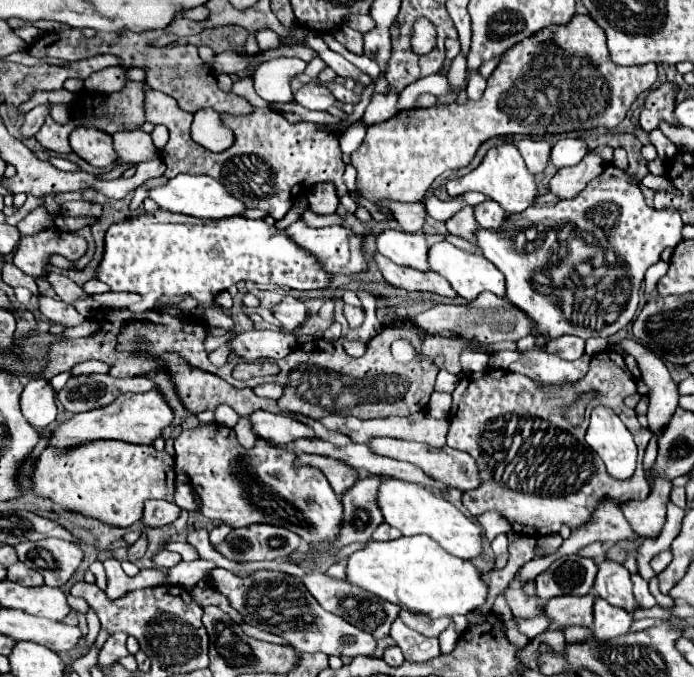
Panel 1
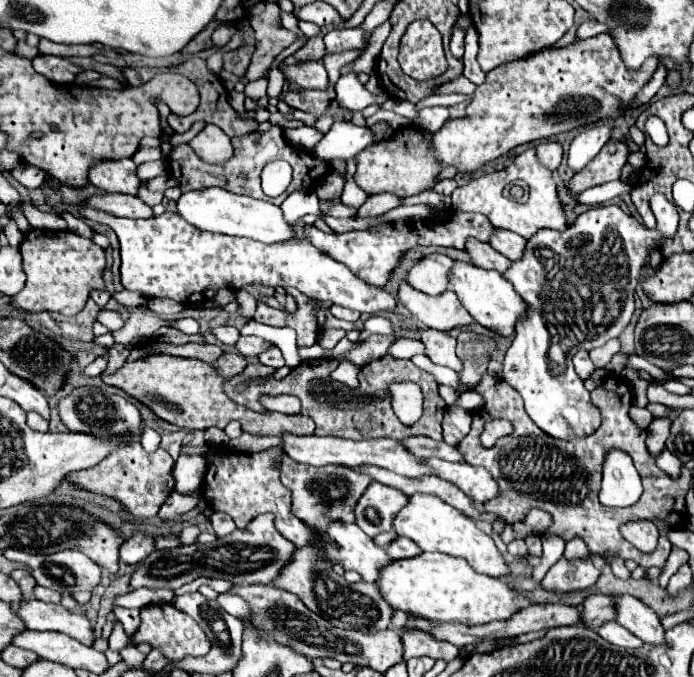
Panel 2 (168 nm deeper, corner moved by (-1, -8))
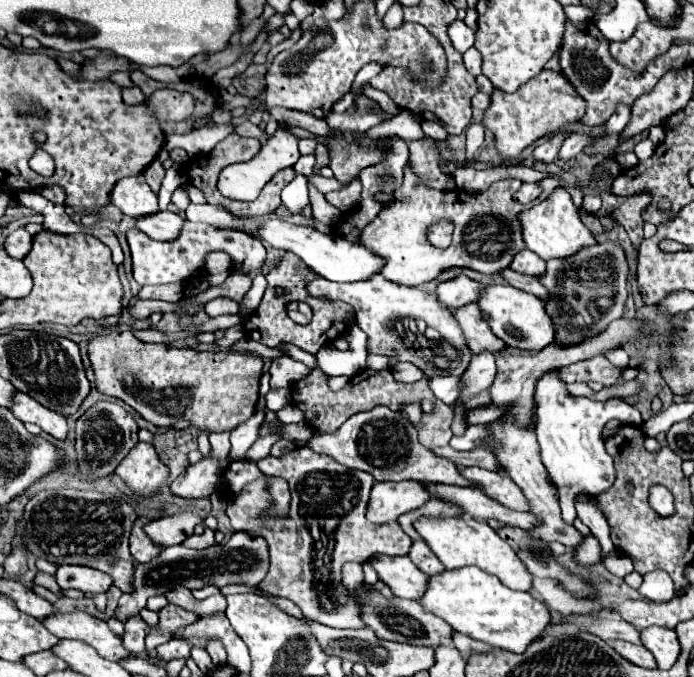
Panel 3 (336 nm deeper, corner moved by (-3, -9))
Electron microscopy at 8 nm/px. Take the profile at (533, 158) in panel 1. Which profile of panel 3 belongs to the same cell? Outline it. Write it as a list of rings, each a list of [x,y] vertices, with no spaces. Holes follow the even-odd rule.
[[[570,134],[562,148],[560,148],[560,158],[562,160],[570,160],[572,156],[580,154],[588,144],[592,144],[596,140],[596,136],[588,136],[588,134]]]

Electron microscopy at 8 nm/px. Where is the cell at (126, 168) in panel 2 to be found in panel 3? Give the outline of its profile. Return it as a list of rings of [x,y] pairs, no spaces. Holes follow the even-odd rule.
[[[142,174],[120,180],[110,194],[110,202],[118,206],[126,216],[132,216],[132,218],[150,216],[150,214],[160,212],[158,198],[150,190]]]

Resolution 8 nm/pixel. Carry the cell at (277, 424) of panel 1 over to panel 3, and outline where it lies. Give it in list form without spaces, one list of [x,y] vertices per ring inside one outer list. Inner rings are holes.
[[[376,406],[370,412],[354,414],[336,432],[310,438],[306,446],[332,456],[346,468],[370,472],[376,480],[420,480],[434,484],[474,486],[464,476],[460,476],[460,468],[454,462],[436,456],[432,450],[424,448],[418,442],[418,430],[410,424],[410,420],[404,414],[390,410],[388,406]]]

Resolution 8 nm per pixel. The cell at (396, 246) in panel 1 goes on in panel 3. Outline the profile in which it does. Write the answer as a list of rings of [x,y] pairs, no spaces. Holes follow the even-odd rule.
[[[460,276],[460,278],[456,278],[456,280],[442,282],[442,284],[436,288],[436,294],[438,294],[440,302],[444,302],[446,306],[450,306],[450,308],[460,308],[460,306],[464,306],[464,304],[478,302],[482,290],[484,290],[484,284],[474,282],[474,280],[466,278],[466,276]]]

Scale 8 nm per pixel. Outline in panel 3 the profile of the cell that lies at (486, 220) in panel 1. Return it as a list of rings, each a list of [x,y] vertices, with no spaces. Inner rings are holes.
[[[522,250],[514,256],[514,262],[510,266],[514,272],[520,272],[520,274],[528,274],[528,276],[542,276],[544,274],[544,268],[546,268],[546,262],[536,256],[534,252],[530,250]]]

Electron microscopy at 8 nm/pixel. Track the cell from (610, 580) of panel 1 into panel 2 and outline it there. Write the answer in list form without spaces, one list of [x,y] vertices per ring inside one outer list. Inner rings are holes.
[[[614,595],[614,609],[616,609],[616,621],[632,631],[636,637],[640,637],[644,643],[662,645],[664,643],[664,629],[660,625],[658,615],[644,605],[640,599],[632,595]]]

